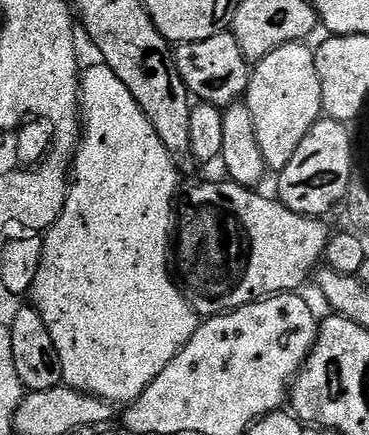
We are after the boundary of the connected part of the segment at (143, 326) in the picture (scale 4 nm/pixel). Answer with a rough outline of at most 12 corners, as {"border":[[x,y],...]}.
{"border":[[81,73],[31,290],[62,382],[135,400],[195,335],[178,162]]}

